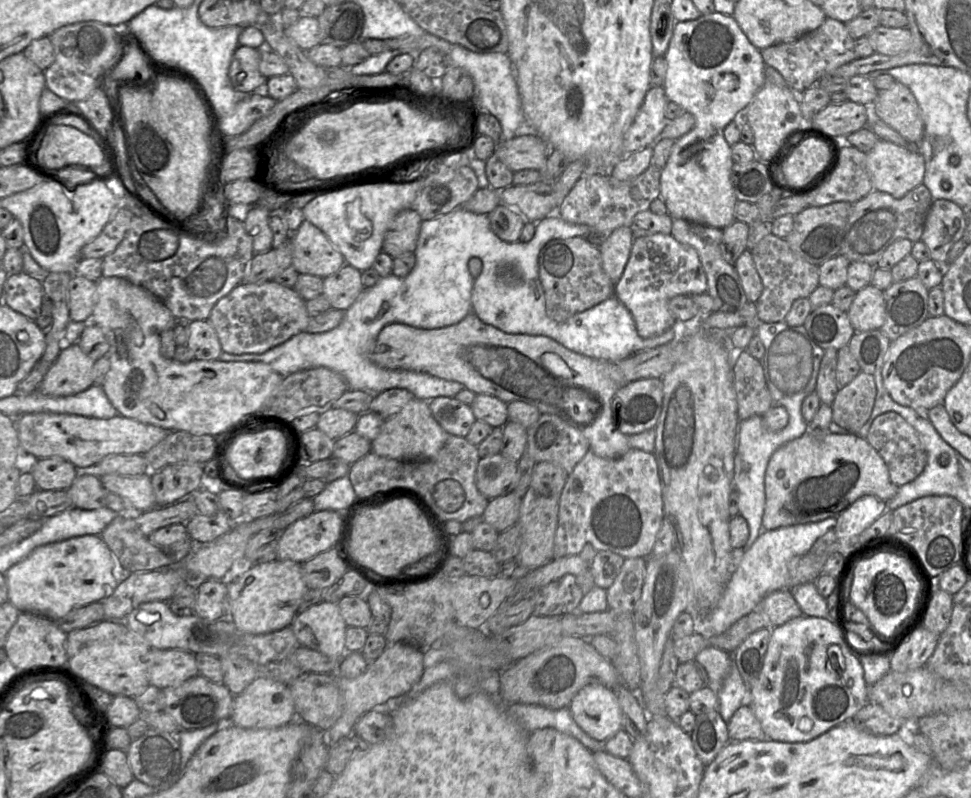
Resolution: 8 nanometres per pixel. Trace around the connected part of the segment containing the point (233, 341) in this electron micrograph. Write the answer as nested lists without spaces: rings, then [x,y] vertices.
[[[271,280],[240,283],[215,304],[208,321],[218,335],[222,351],[240,355],[264,353],[306,331],[310,316],[306,301],[293,288]]]

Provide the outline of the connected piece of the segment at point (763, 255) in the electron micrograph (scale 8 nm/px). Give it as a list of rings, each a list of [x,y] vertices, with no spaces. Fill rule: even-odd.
[[[773,234],[765,236],[750,252],[763,284],[761,296],[755,302],[759,322],[782,322],[795,300],[808,298],[819,286],[819,266],[795,254],[785,239]]]

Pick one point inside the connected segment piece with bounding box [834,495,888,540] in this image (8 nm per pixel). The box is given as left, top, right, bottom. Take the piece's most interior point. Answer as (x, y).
(864, 511)

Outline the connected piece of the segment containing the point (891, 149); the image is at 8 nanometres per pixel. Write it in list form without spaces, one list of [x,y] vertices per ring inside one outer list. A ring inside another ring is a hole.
[[[878,139],[866,157],[874,190],[898,199],[923,183],[925,160],[917,150]]]

